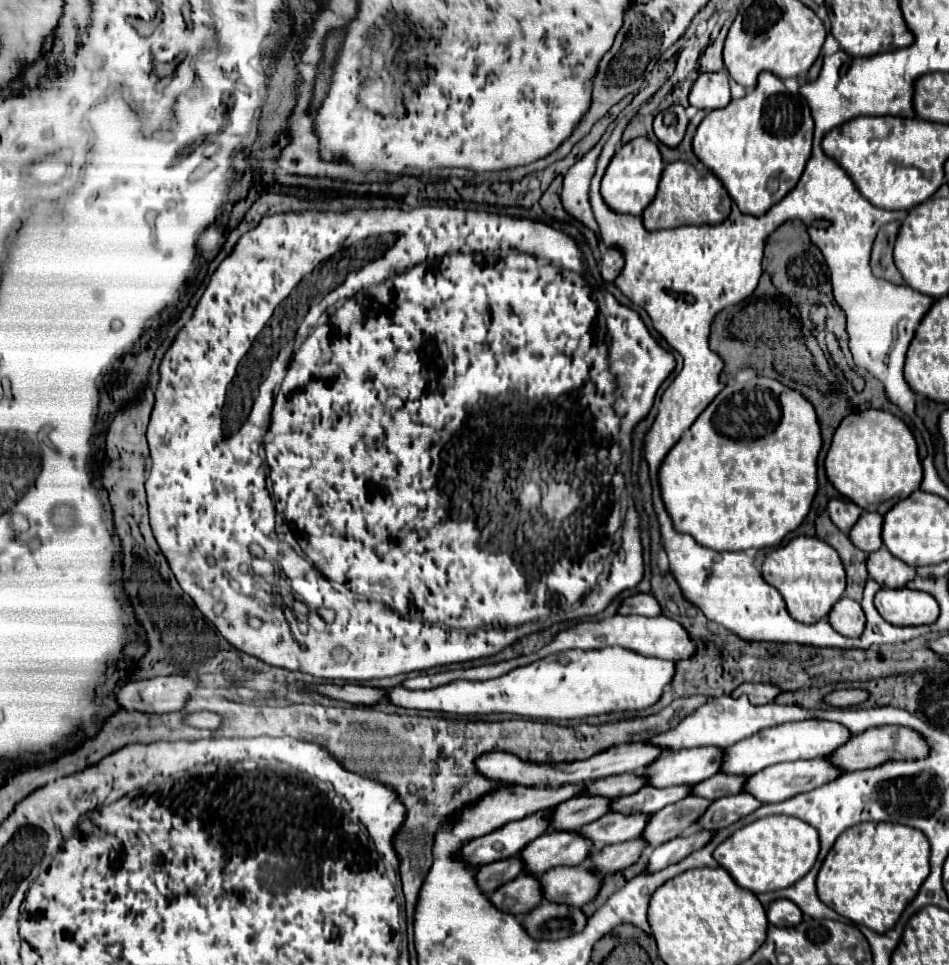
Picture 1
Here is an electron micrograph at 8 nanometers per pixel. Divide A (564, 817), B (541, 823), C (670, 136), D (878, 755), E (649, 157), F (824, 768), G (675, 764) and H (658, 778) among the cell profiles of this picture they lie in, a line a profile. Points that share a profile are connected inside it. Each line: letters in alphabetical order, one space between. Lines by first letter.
A
B
C
D
E
F
G H

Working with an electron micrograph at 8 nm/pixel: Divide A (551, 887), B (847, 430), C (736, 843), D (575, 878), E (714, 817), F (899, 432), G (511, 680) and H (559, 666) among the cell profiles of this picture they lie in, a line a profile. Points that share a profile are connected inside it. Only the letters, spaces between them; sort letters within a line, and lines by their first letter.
A D
B F
C
E
G H

